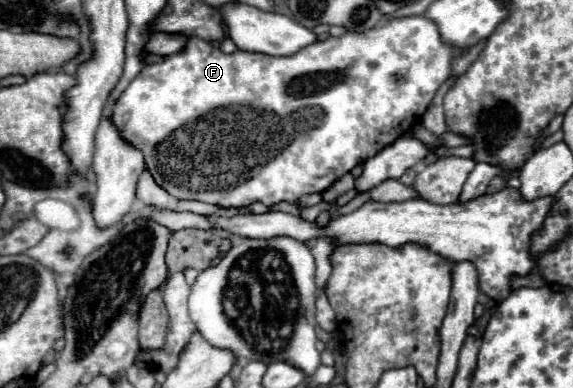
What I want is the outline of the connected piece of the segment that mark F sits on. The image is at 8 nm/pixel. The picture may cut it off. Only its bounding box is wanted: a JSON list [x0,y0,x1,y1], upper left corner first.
[111,16,463,208]

